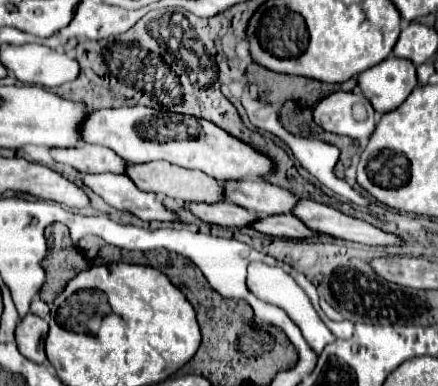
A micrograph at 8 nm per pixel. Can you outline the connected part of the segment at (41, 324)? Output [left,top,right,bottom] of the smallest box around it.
[16,314,48,362]

